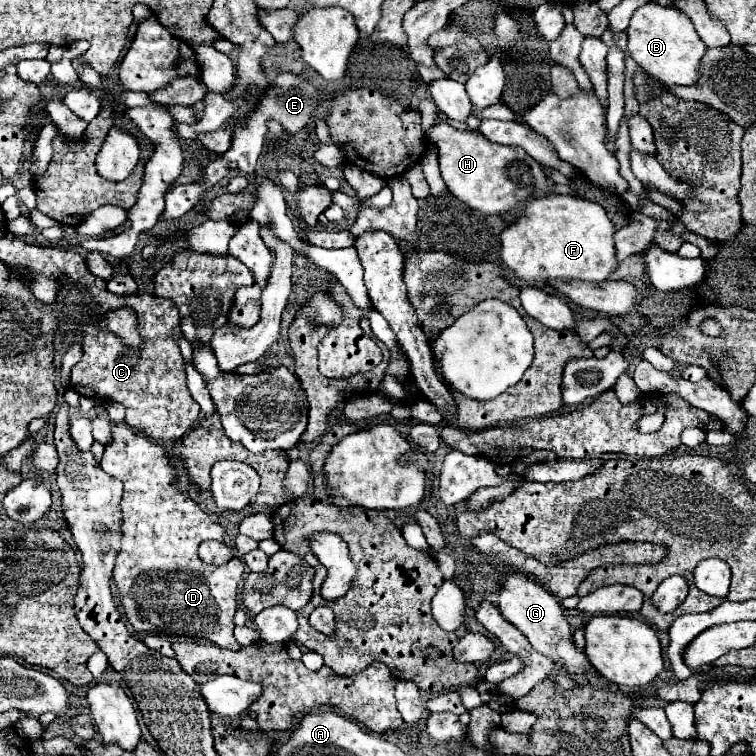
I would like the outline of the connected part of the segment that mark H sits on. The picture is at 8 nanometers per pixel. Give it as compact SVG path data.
M439 122L435 124L429 132L427 138L431 142L437 144L439 148L439 170L443 176L445 186L449 188L449 192L463 200L465 204L469 204L471 208L483 212L483 214L503 214L511 208L515 208L517 204L523 204L529 200L529 196L533 198L535 194L543 194L549 190L549 178L547 172L543 170L543 166L539 166L527 152L523 152L523 148L515 148L515 146L499 146L491 140L487 140L479 130L457 130L447 122Z

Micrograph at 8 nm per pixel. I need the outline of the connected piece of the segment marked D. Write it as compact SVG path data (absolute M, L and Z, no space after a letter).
M125 422L111 424L111 440L105 446L101 468L123 482L125 492L121 498L121 550L115 562L113 580L121 594L121 604L129 624L137 632L159 632L167 636L205 638L219 648L237 652L241 644L233 638L233 616L237 612L237 586L243 578L243 562L231 558L225 566L205 564L197 556L197 548L205 540L223 540L223 526L215 524L191 498L181 494L175 484L175 468L169 464L165 450L149 438L135 434Z

